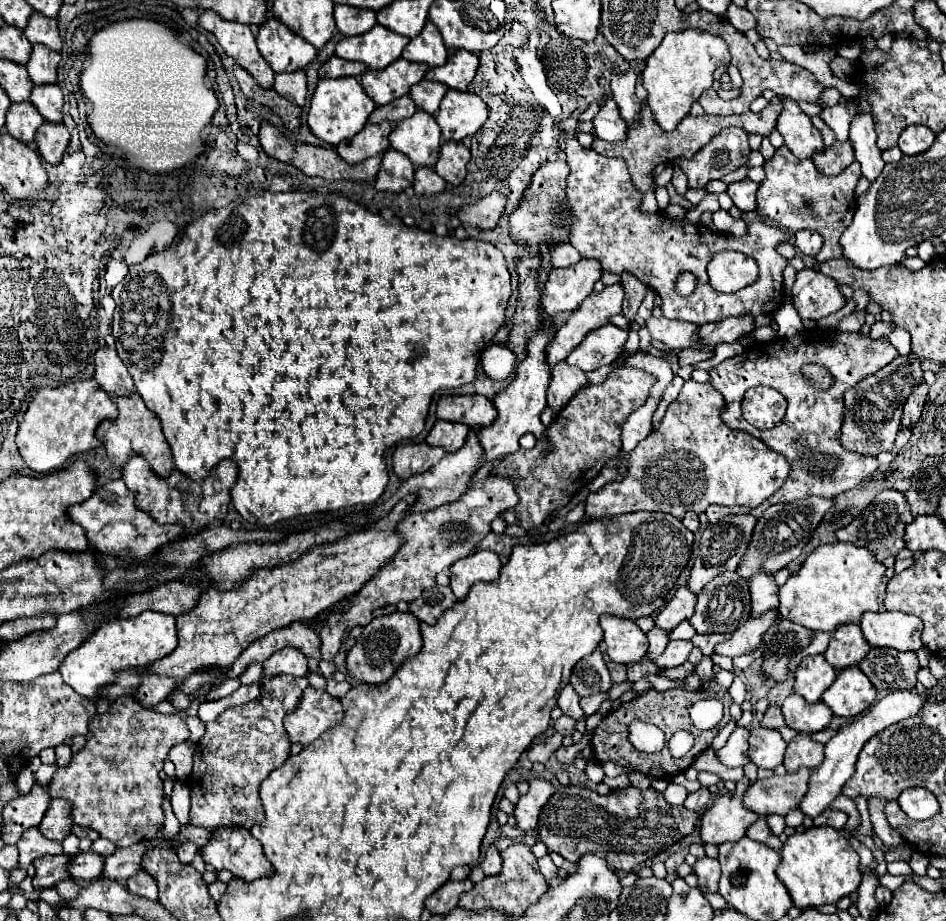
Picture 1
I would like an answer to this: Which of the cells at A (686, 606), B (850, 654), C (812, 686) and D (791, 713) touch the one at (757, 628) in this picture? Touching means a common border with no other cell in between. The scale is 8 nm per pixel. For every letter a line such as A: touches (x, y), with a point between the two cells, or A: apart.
A: apart
B: apart
C: apart
D: apart

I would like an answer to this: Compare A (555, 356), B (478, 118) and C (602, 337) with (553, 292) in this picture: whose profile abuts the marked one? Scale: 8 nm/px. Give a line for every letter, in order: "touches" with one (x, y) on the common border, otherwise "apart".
A: touches (583, 301)
B: apart
C: apart

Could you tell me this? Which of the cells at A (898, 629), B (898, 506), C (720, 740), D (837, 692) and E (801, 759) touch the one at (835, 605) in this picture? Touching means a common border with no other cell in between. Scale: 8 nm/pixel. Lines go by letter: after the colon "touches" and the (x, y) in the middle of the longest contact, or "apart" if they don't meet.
A: touches (868, 611)
B: touches (862, 545)
C: apart
D: apart
E: apart

